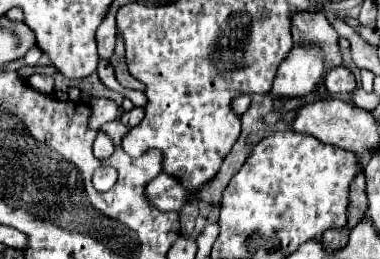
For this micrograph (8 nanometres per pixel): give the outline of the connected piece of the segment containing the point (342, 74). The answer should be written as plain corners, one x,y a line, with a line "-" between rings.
337,67
337,69
329,71
323,77
323,81
331,95
345,95
345,93
351,93
357,89
357,81
347,67

